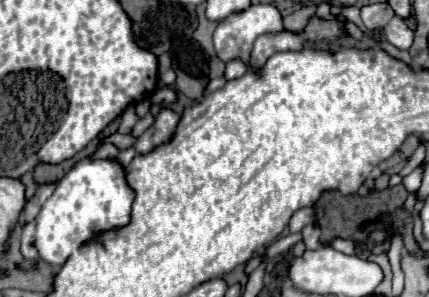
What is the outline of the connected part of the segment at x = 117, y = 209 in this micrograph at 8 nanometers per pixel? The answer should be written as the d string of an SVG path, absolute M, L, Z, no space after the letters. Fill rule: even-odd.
M83 158L73 164L73 168L57 182L53 194L41 206L35 218L33 244L37 248L39 260L53 268L61 268L65 260L89 244L93 236L125 228L131 220L131 206L135 200L133 188L127 184L125 168L115 158Z

